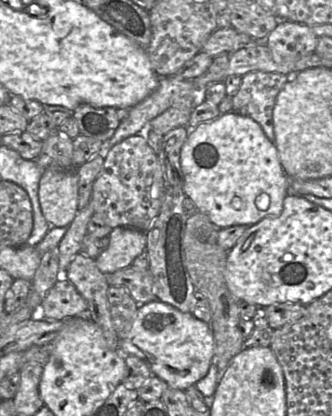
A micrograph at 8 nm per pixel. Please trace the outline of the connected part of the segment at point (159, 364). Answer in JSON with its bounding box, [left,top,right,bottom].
[120,299,215,390]

